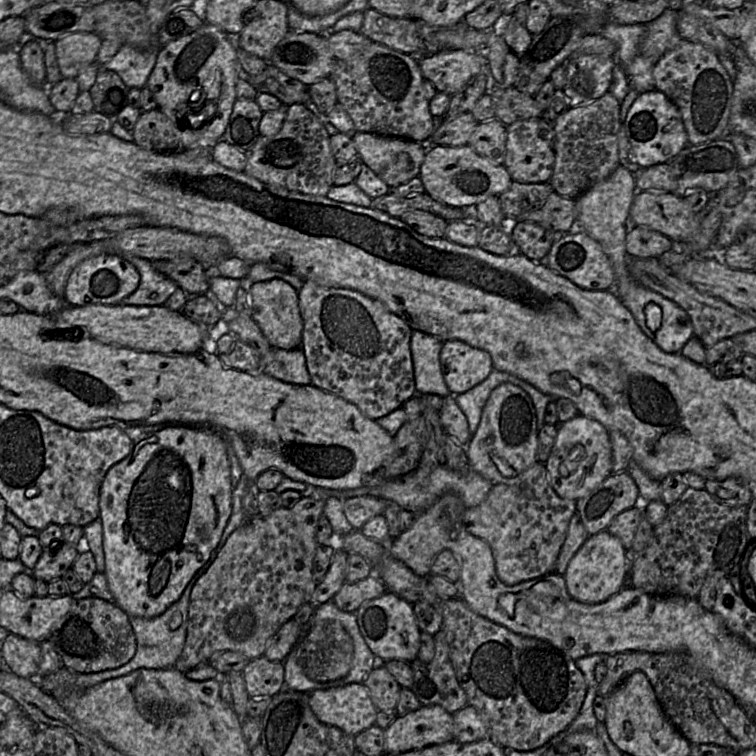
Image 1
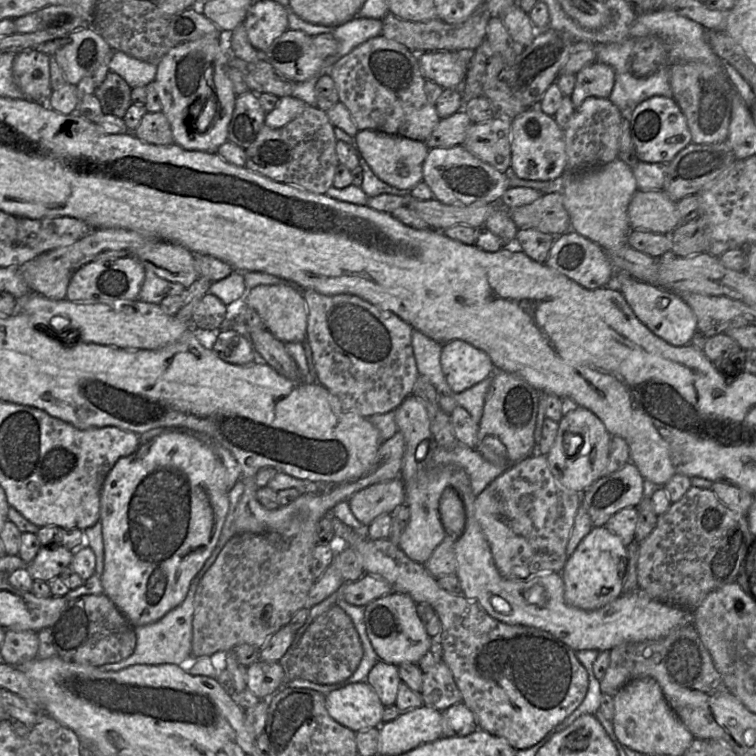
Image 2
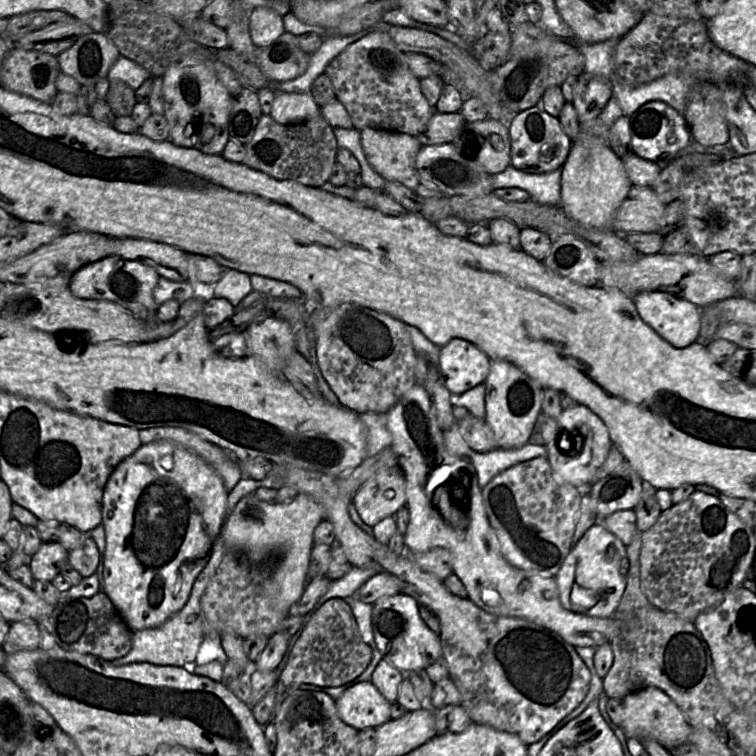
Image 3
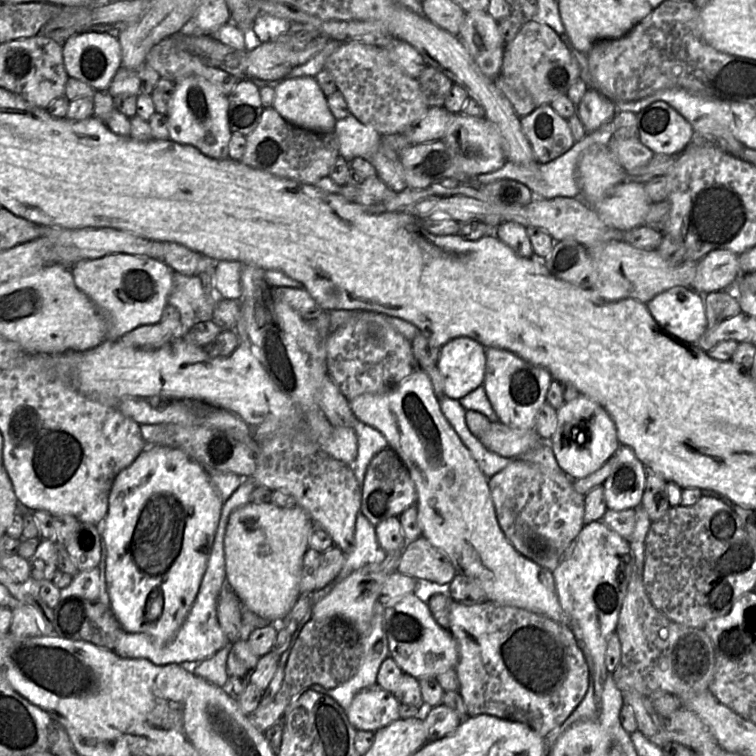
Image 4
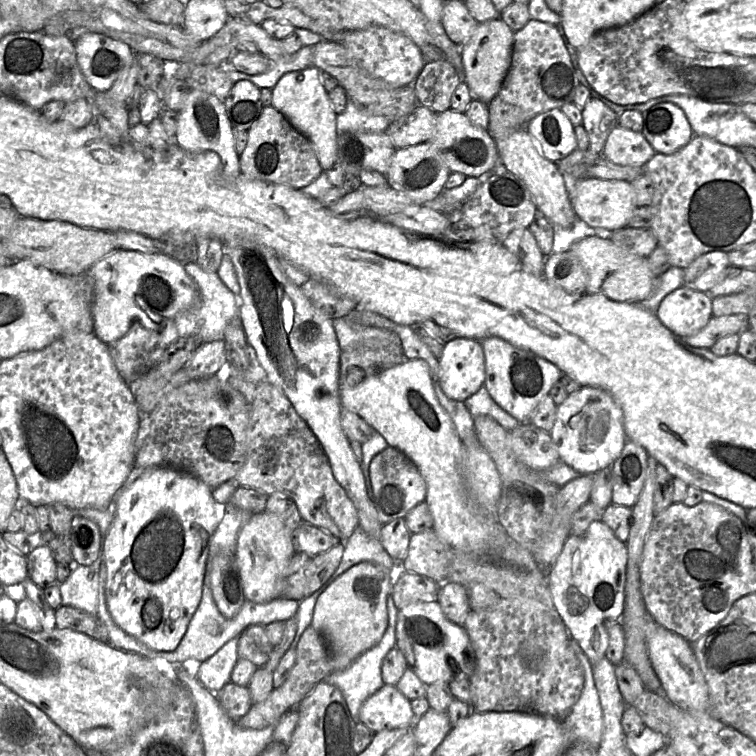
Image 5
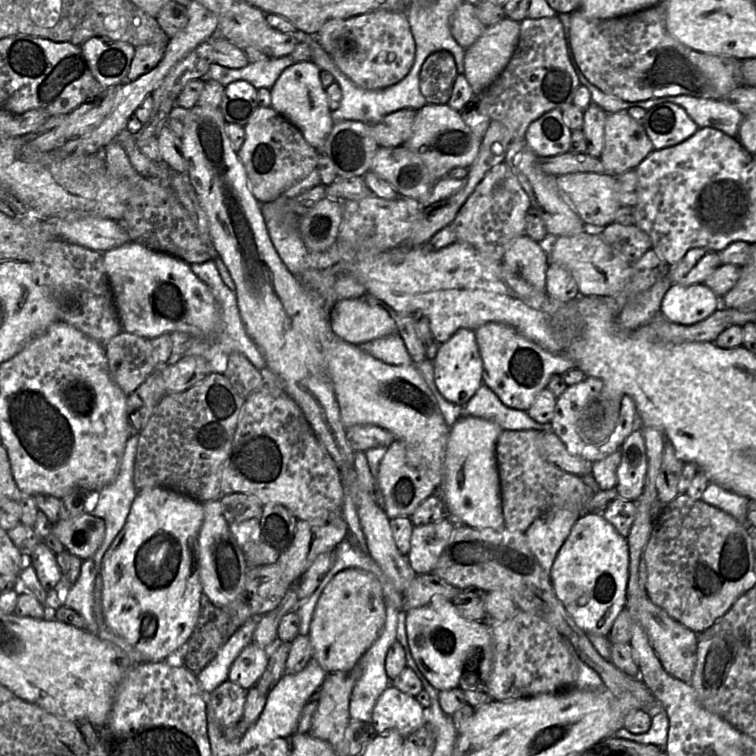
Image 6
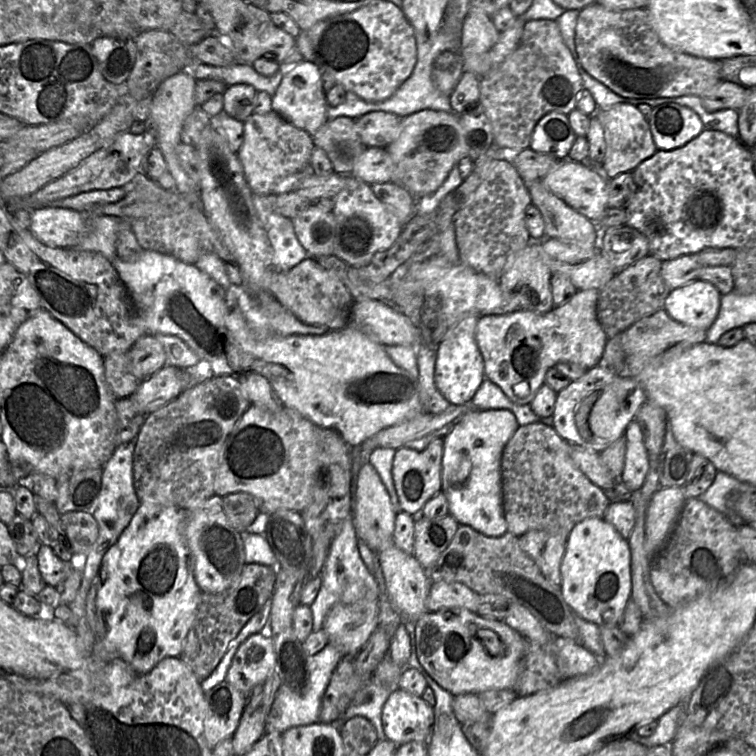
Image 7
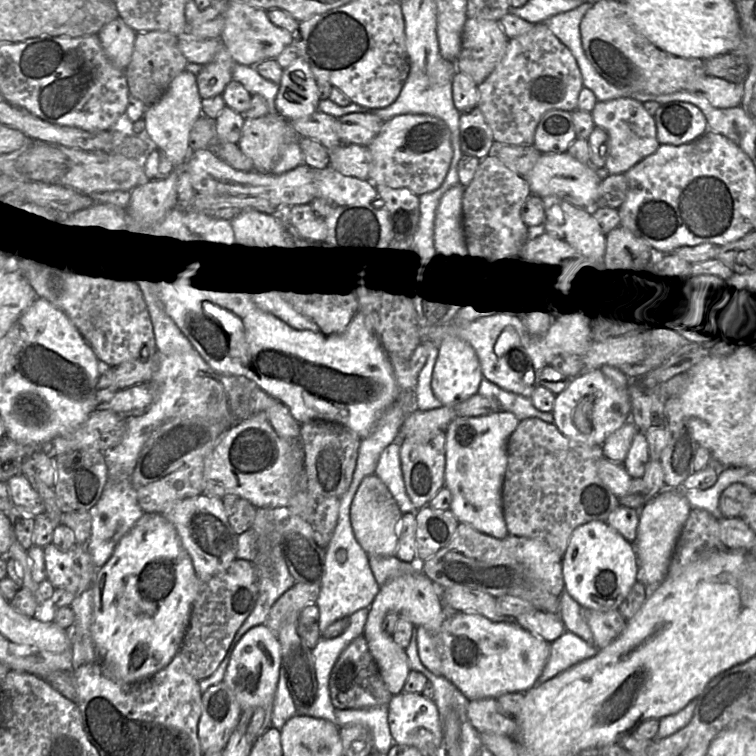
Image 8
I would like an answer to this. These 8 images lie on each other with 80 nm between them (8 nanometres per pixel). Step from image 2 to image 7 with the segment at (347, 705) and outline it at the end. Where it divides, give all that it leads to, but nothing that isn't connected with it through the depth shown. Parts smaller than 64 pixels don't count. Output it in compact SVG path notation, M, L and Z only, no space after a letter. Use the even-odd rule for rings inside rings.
M398 688L390 693L382 710L386 738L396 745L427 742L432 733L434 708L421 696Z

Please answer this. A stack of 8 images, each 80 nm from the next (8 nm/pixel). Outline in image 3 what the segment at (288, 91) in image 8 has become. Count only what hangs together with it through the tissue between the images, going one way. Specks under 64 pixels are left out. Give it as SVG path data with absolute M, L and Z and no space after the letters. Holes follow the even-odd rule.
M277 92L269 114L279 124L294 124L320 113L311 93Z

